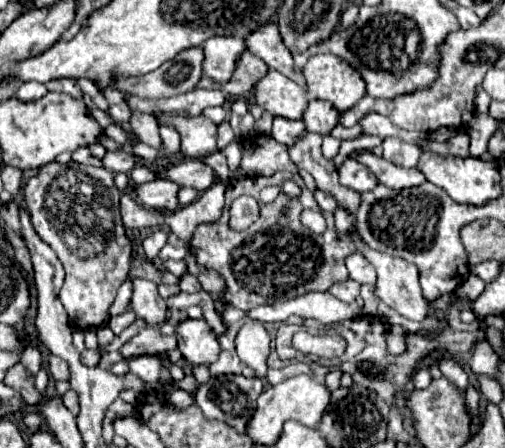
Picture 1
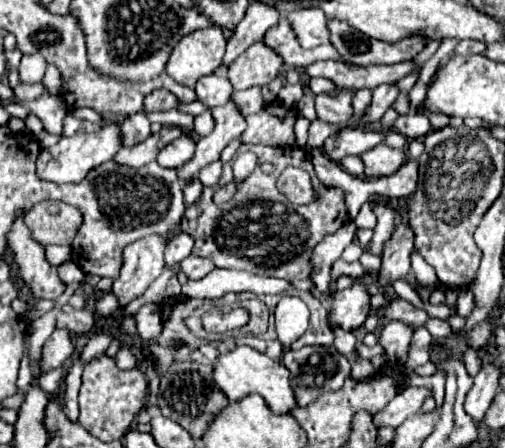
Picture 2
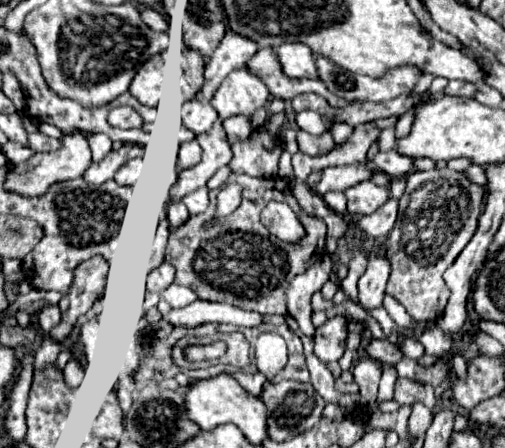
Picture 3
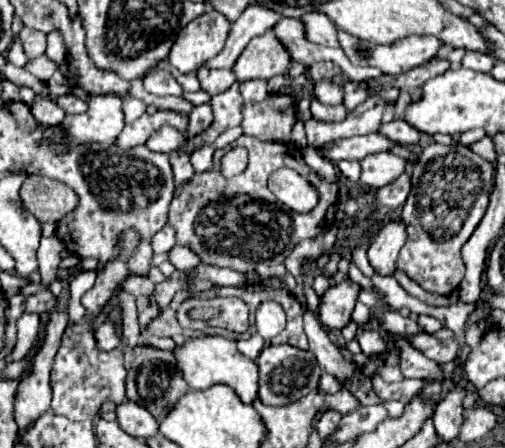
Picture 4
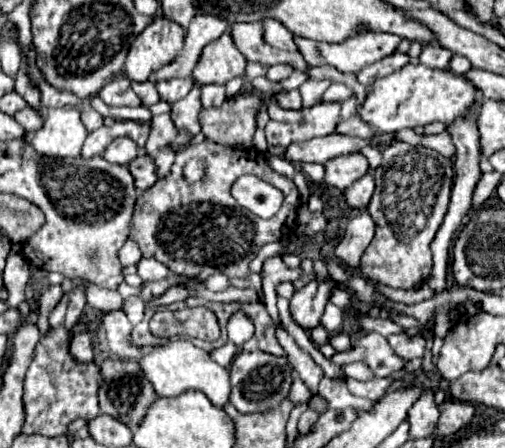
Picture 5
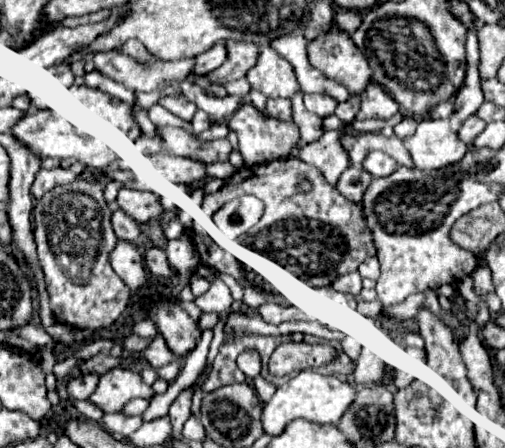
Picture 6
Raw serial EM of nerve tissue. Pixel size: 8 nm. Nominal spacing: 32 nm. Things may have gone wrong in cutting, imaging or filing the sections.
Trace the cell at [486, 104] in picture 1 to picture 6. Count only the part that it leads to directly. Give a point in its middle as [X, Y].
[495, 43]

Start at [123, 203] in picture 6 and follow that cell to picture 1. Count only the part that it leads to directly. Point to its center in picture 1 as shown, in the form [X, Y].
[159, 194]

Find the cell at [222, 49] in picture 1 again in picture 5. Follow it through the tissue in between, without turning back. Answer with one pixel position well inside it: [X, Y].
[275, 34]

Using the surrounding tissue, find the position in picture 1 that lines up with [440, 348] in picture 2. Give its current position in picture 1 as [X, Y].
[105, 384]

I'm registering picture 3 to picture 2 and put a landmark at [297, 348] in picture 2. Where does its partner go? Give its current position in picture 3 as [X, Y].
[277, 383]

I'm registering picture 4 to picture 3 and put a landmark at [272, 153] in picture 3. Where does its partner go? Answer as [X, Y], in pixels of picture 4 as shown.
[284, 119]

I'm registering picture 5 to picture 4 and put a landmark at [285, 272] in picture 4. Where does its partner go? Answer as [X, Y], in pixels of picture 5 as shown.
[253, 277]

